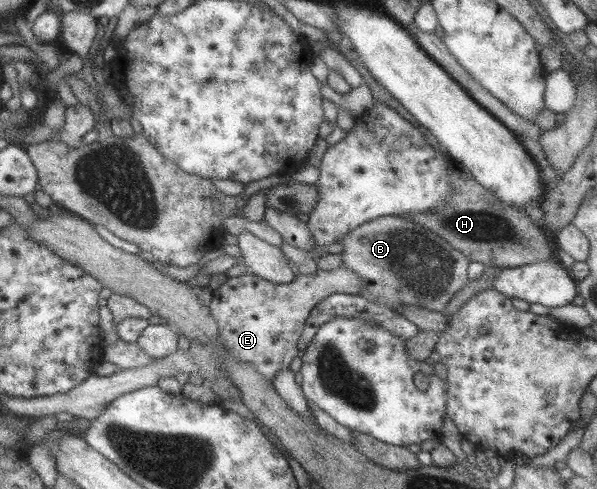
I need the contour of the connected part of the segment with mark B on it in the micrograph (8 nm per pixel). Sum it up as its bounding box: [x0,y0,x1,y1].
[337,215,470,312]

